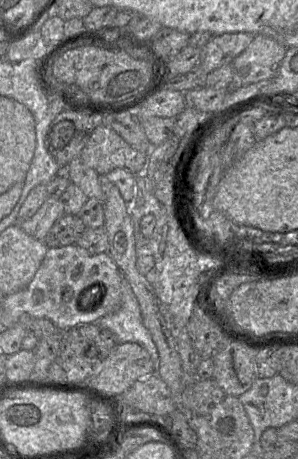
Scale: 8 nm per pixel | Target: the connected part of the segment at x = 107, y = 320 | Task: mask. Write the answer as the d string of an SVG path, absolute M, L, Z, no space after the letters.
M123 278L119 308L97 322L101 328L110 331L117 344L137 343L147 350L153 361L158 361L158 350L151 333L143 324L141 310L129 282Z

